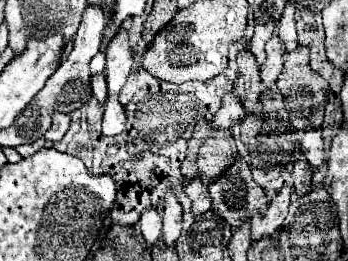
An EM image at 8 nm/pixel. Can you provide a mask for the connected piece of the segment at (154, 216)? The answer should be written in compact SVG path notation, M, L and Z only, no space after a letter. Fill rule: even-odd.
M147 208L141 218L139 218L139 228L141 228L141 234L143 238L147 240L147 244L155 244L161 236L161 214L157 208Z

